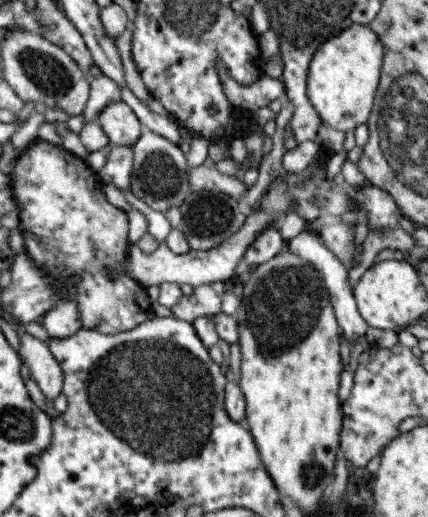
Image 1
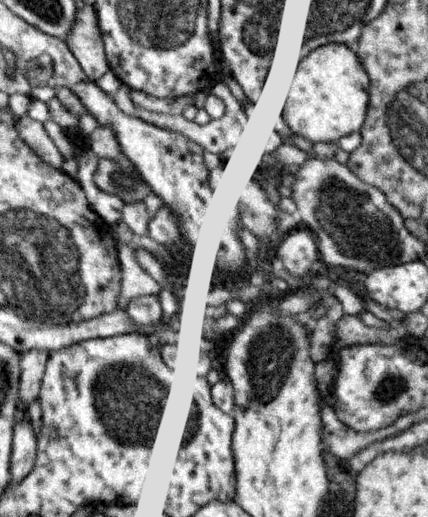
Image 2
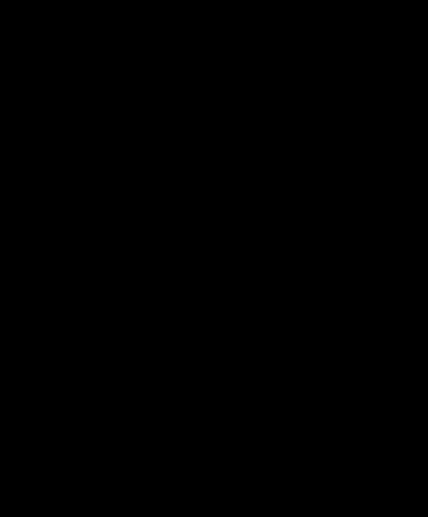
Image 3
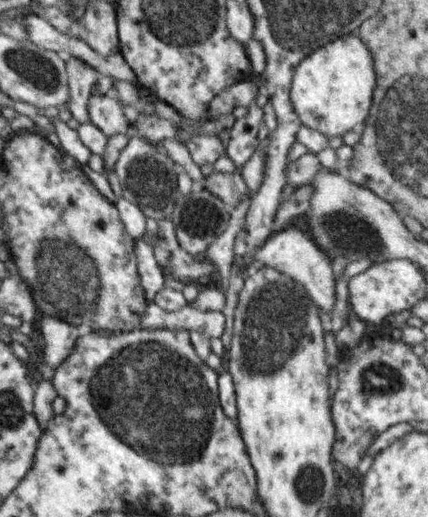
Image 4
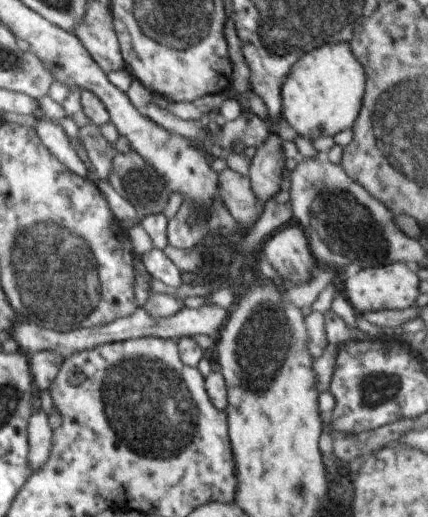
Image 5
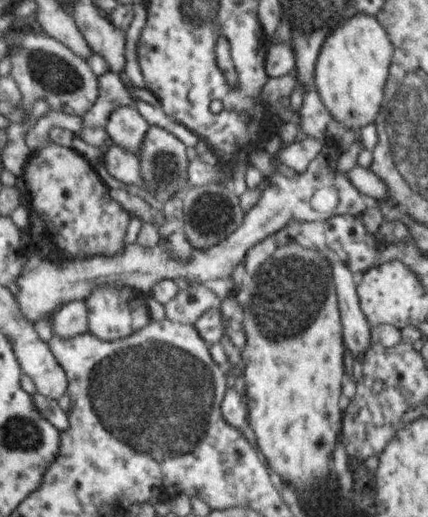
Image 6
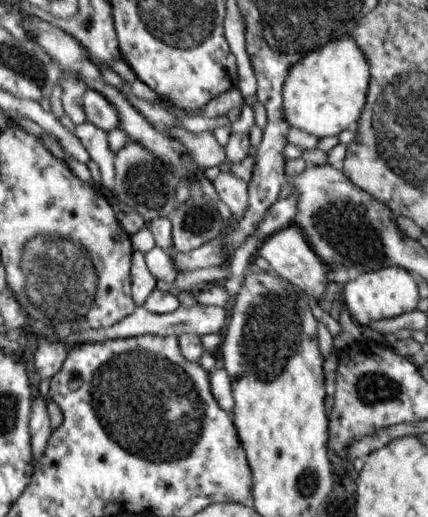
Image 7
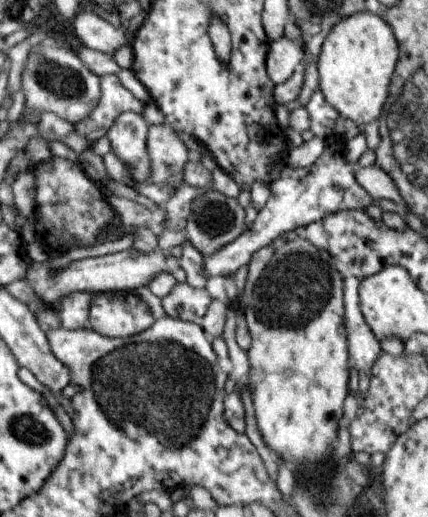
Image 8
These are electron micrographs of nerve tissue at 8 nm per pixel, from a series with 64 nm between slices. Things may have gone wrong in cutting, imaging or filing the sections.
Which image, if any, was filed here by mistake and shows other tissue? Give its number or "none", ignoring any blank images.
none

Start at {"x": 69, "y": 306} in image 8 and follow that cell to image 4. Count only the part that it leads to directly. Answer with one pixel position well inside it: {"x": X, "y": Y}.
{"x": 60, "y": 337}

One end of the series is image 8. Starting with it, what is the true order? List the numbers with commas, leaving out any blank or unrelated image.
8, 6, 1, 4, 7, 5, 2

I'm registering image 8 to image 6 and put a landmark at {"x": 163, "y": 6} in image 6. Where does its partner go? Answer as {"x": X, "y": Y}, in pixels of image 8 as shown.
{"x": 159, "y": 4}

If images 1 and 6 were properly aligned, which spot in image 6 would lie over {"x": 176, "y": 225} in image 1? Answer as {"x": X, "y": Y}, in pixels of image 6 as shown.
{"x": 175, "y": 221}

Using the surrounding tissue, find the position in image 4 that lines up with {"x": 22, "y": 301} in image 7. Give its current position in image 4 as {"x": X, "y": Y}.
{"x": 27, "y": 300}

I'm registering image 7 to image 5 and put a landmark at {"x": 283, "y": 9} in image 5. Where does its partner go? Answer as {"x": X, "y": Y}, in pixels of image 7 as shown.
{"x": 283, "y": 10}

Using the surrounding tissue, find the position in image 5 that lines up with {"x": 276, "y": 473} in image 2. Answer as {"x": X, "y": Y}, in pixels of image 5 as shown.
{"x": 269, "y": 471}

